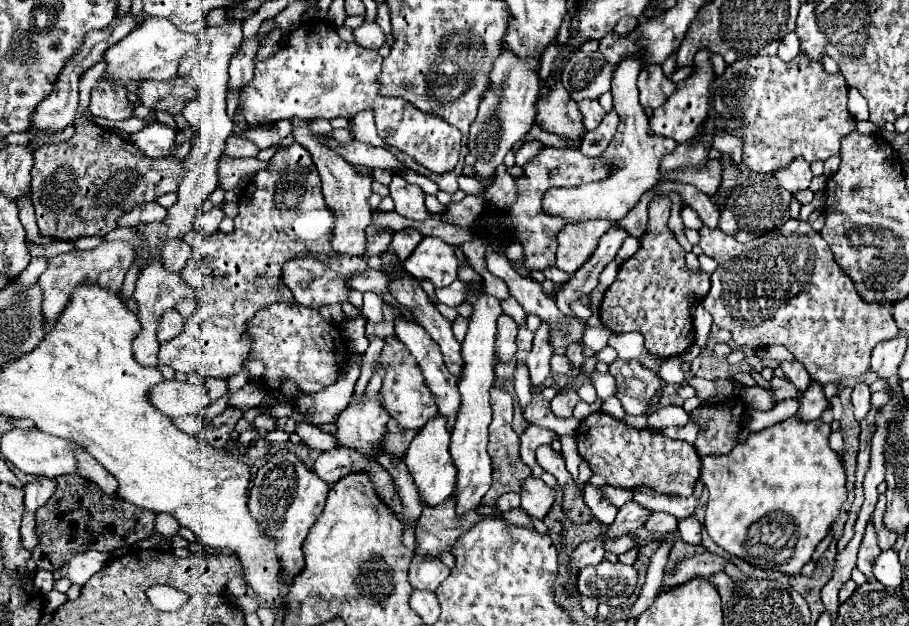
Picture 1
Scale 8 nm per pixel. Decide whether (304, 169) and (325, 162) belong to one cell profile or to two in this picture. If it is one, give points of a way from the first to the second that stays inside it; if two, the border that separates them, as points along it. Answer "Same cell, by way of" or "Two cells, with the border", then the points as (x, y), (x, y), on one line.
Two cells, with the border (295, 141), (306, 148), (312, 155), (312, 160), (321, 178), (322, 194), (326, 206), (334, 214), (335, 226), (333, 237), (331, 237), (331, 244)

